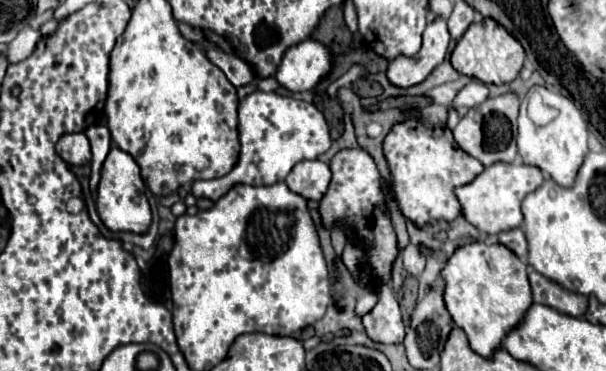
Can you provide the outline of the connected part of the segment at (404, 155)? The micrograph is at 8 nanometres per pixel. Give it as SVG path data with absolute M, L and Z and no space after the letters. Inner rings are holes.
M406 123L394 125L384 139L384 155L392 175L392 195L398 201L402 215L418 229L424 229L438 219L454 221L460 217L462 209L454 189L472 183L484 171L480 161L466 155L456 145L450 131L428 129L424 123L416 123L412 129L406 129Z

